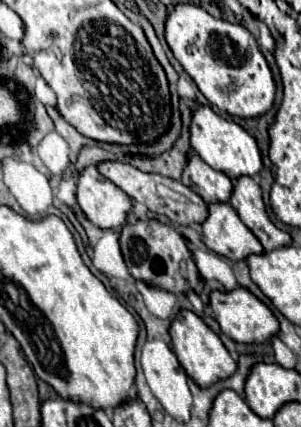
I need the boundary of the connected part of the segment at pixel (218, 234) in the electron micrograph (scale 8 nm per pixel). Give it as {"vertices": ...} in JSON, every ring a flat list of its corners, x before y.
{"vertices":[[208,203,208,217,200,231,204,245,228,259,246,259,252,253,264,251,230,203]]}

